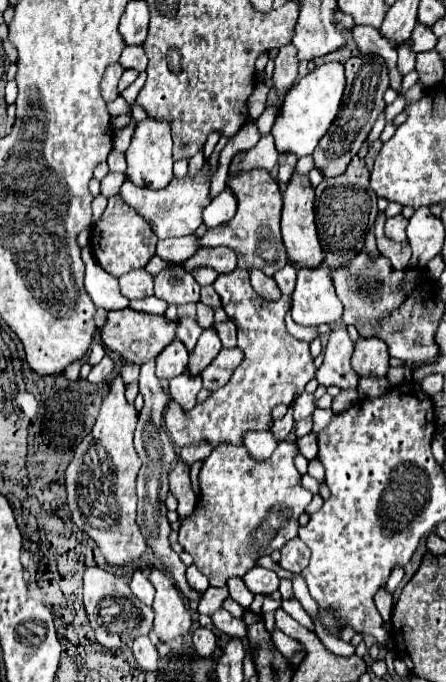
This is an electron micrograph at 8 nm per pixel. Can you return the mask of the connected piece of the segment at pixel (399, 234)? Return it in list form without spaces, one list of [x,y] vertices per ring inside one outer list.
[[[399,213],[395,217],[389,217],[385,221],[385,235],[395,241],[395,243],[405,243],[407,241],[407,235],[405,235],[405,229],[407,229],[407,219]]]

